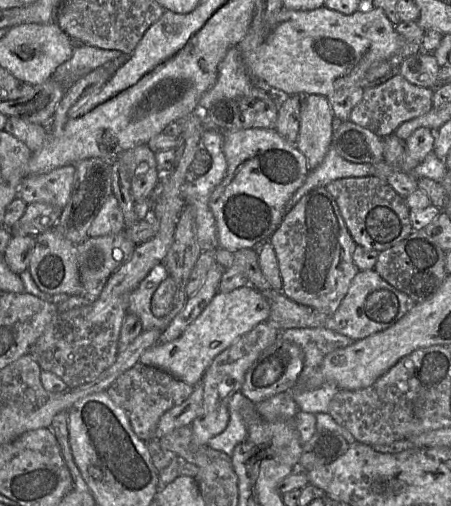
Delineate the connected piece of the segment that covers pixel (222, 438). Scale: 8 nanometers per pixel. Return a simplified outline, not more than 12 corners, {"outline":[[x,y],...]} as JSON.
{"outline":[[236,392],[229,401],[226,429],[207,446],[231,456],[247,437],[241,410],[245,399]]}

